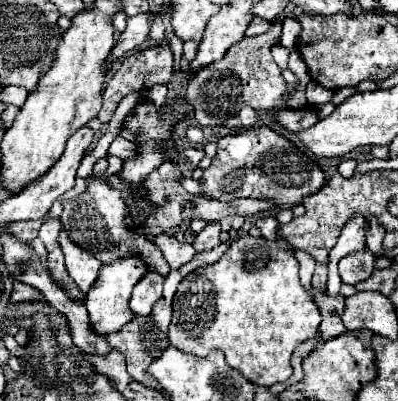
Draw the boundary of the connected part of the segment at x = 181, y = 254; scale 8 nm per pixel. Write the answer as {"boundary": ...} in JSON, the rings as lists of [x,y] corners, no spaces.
{"boundary":[[[159,234],[155,238],[155,242],[161,248],[161,252],[171,268],[179,268],[179,266],[191,262],[191,258],[195,256],[195,248],[191,244],[179,242],[177,238],[173,238],[169,234]]]}

